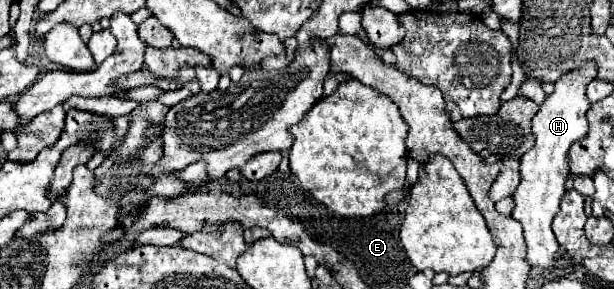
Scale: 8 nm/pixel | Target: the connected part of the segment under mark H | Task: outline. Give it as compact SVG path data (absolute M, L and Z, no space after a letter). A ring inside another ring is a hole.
M587 62L573 72L563 74L555 82L555 92L545 98L539 106L539 112L533 118L533 134L535 146L521 156L521 182L513 194L515 208L511 216L521 222L525 242L527 242L527 262L533 268L551 270L559 258L559 242L551 230L551 222L555 214L561 210L561 198L565 194L565 180L569 174L567 166L567 150L573 142L587 134L587 118L585 112L589 108L589 100L585 96L587 84L595 78L597 68Z

